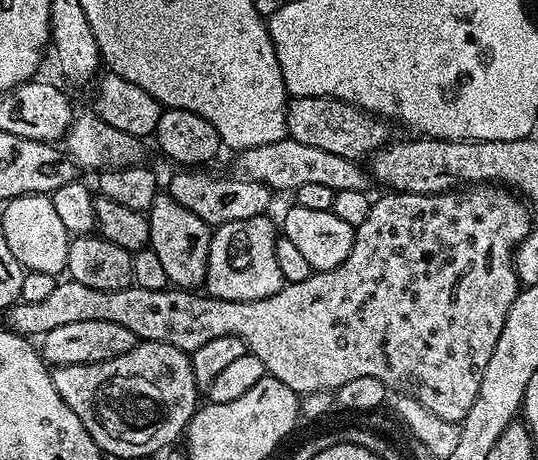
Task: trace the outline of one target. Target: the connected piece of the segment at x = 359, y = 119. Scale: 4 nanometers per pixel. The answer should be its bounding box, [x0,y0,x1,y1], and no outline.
[285,97,391,160]

